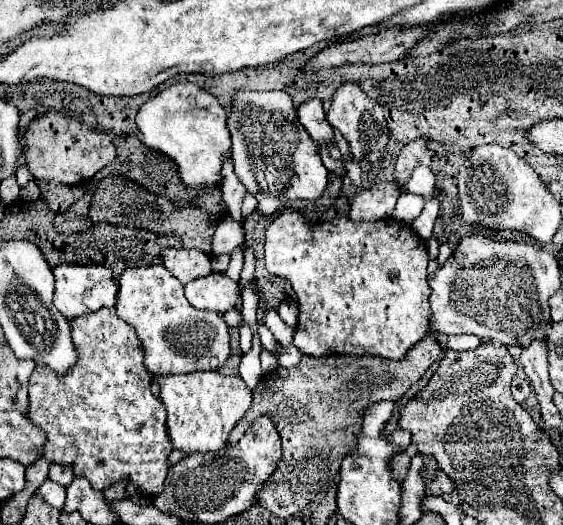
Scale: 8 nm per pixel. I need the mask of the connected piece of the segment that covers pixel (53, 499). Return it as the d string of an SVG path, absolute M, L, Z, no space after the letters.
M46 480L34 494L36 494L36 496L42 496L50 506L62 508L62 506L64 506L64 498L66 498L66 488L60 486L60 484L54 482L54 480Z

